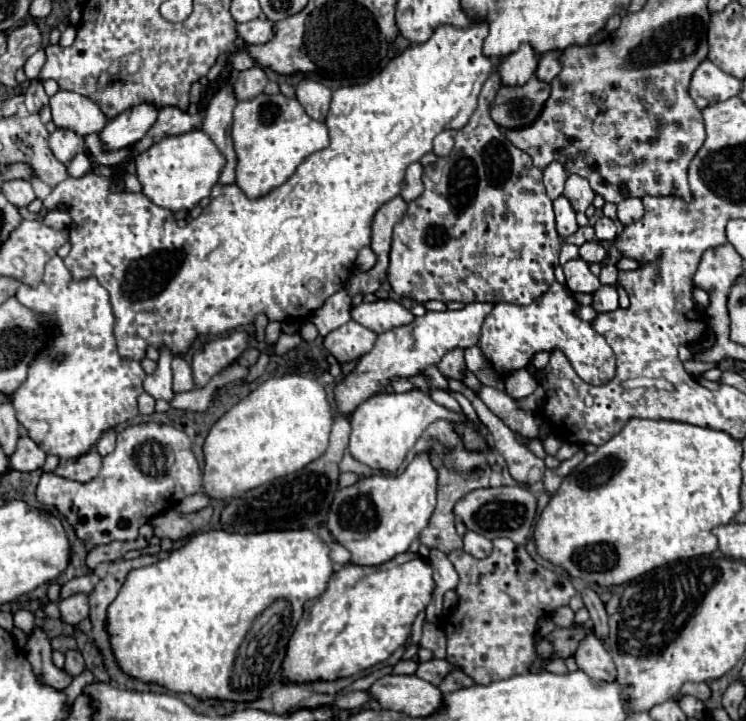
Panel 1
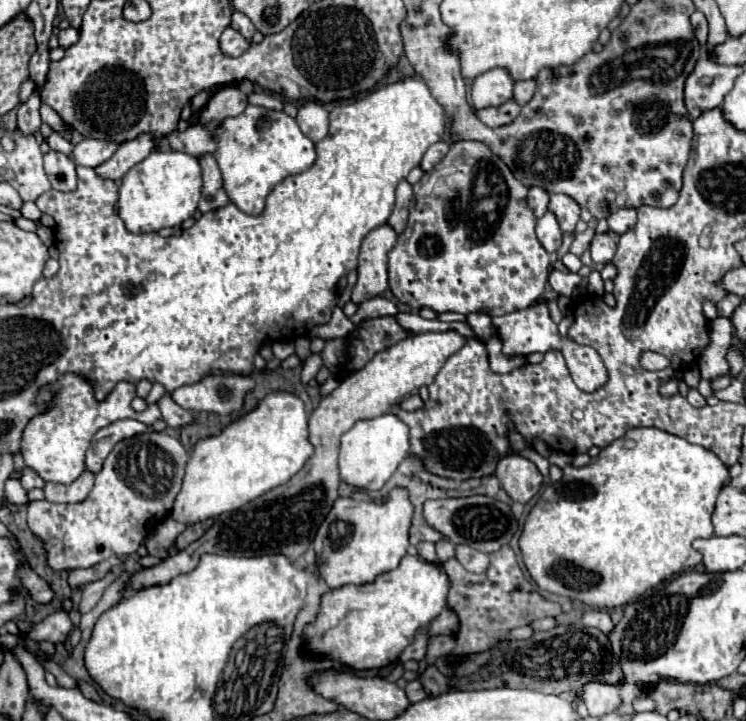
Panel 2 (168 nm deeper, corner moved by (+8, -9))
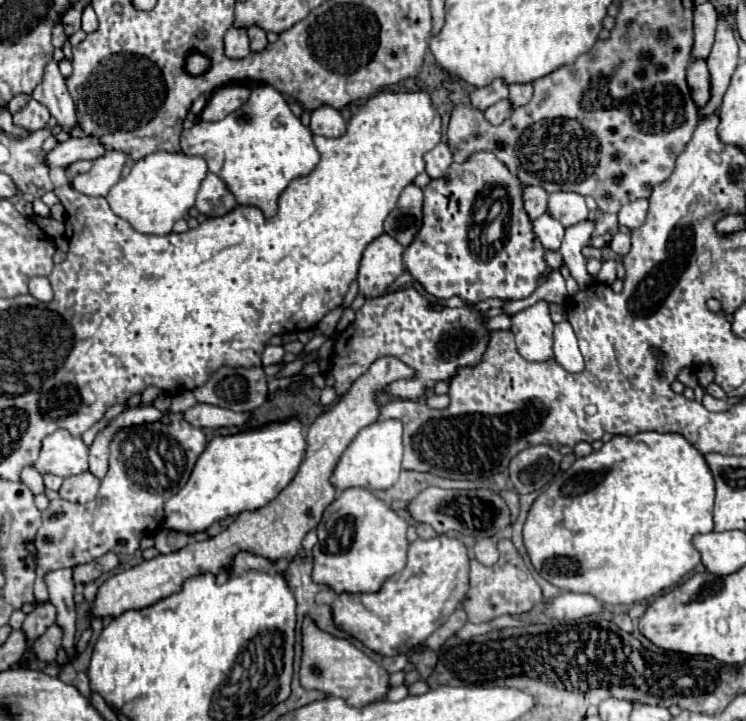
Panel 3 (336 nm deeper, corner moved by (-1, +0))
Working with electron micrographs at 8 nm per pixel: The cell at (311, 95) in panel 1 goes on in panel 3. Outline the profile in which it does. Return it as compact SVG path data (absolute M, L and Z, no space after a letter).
M318 107L312 111L310 117L310 131L314 135L324 135L324 137L338 137L346 131L346 121L340 115L338 109L334 107Z

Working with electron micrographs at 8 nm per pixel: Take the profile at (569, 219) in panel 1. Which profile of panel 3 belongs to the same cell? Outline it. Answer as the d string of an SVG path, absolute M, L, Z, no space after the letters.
M546 213L546 215L542 215L542 217L538 217L534 221L536 237L550 251L558 251L560 249L562 239L564 239L564 231L566 231L564 225L556 217L552 217L550 213Z

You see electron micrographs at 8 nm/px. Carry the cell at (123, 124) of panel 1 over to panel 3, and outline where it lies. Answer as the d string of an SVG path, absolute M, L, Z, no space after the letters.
M70 137L68 141L64 143L58 143L56 149L52 149L48 155L46 155L46 161L48 165L56 165L56 167L68 167L70 163L74 161L80 161L80 159L98 159L106 153L106 147L100 139L96 137L82 137L82 139L74 139Z

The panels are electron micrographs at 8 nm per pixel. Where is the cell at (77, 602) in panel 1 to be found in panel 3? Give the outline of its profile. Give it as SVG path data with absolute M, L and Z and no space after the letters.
M56 623L50 625L46 629L46 633L34 641L32 649L38 655L38 659L42 659L42 661L54 661L56 659L56 649L62 643L62 635L64 635L64 631Z

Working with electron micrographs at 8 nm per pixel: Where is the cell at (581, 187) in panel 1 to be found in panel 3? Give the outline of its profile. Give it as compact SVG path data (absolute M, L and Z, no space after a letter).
M572 191L552 193L548 213L554 215L564 227L570 227L588 219L588 207L584 203L584 197Z

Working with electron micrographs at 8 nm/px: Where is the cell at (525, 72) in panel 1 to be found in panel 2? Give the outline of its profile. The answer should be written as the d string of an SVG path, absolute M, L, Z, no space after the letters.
M493 68L473 80L473 106L475 110L501 106L513 98L513 80L507 70Z

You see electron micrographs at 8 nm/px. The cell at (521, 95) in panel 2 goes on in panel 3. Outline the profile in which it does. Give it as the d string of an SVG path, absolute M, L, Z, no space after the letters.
M514 83L514 85L510 85L508 99L512 101L512 107L526 105L532 99L532 83Z

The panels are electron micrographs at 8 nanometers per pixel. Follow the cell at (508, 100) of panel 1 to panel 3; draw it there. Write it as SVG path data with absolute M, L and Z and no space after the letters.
M502 99L502 101L494 103L492 107L488 107L488 109L484 111L484 117L486 117L490 123L498 125L498 123L502 123L504 119L508 119L510 113L512 113L512 103L510 103L510 99Z

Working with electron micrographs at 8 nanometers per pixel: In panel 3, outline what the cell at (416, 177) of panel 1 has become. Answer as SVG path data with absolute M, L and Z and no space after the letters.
M410 183L402 191L398 205L386 217L384 231L406 247L418 233L420 225L422 225L422 189Z

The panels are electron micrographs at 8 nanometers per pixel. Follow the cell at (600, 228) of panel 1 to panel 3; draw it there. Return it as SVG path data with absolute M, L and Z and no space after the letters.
M622 231L614 233L614 237L612 237L612 241L610 241L610 249L612 249L614 253L618 253L620 257L626 255L626 253L630 251L630 235L628 235L628 233L622 233Z

